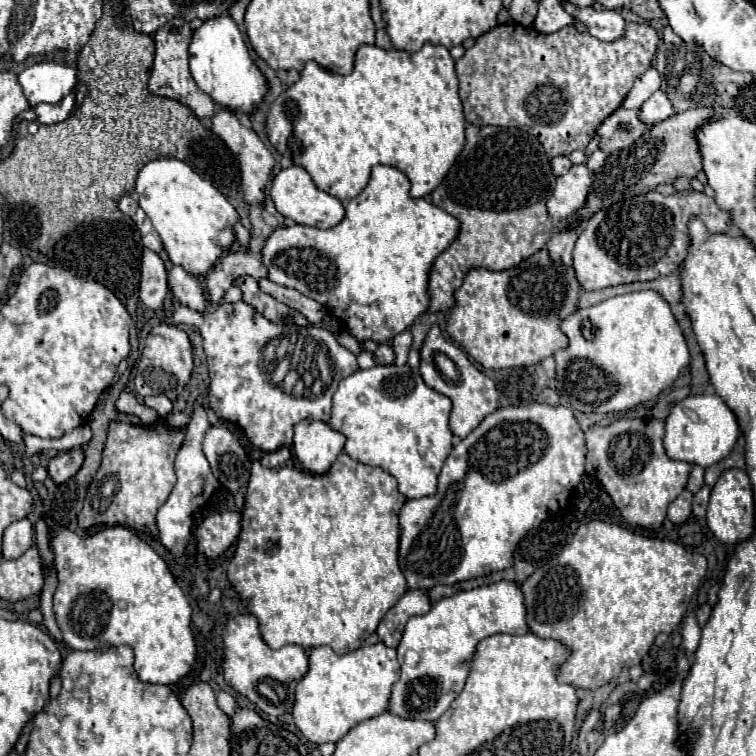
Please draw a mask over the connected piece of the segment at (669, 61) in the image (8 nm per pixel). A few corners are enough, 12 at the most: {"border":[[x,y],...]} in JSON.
{"border":[[660,43],[654,67],[676,113],[710,107],[750,73],[694,43]]}

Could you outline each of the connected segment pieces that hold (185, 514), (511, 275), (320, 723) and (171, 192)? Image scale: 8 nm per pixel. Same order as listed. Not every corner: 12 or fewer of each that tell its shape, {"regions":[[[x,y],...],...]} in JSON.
{"regions":[[[196,405],[176,455],[178,481],[158,509],[158,537],[184,563],[194,513],[220,485],[202,453]],[[572,267],[472,269],[446,333],[484,369],[568,345]],[[316,647],[292,719],[316,745],[386,711],[396,649]],[[184,161],[138,173],[140,209],[174,265],[202,275],[236,209]]]}

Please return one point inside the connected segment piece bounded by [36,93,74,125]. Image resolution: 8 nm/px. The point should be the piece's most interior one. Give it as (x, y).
(48, 114)

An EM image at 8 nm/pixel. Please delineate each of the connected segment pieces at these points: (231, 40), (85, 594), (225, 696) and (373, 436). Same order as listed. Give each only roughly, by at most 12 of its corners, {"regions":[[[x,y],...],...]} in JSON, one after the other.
{"regions":[[[228,13],[192,33],[190,71],[220,107],[252,113],[266,79]],[[126,527],[60,529],[56,623],[72,649],[128,645],[176,683],[192,607]],[[230,693],[216,695],[220,709],[226,715],[234,715],[236,701]],[[408,365],[340,381],[328,423],[406,499],[436,493],[452,401]]]}

